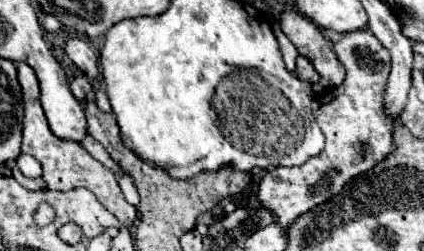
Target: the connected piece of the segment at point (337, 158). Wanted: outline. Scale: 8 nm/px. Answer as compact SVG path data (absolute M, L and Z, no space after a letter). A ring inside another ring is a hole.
M353 31L335 43L335 53L345 65L345 81L315 97L313 115L321 123L325 149L301 167L277 167L259 185L259 201L275 213L275 221L291 225L299 215L337 195L343 185L375 167L377 161L393 153L393 121L383 115L383 91L389 77L391 55L371 31ZM317 107L317 109L315 109Z

